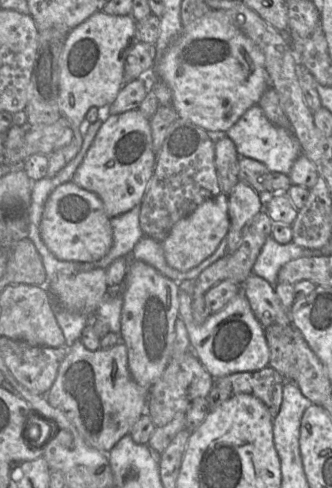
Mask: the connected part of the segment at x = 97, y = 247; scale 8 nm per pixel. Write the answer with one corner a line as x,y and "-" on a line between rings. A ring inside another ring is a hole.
73,182
64,183
52,191
45,203
39,229
48,250
61,261
96,262
108,254
113,244
110,218
103,203
94,193

